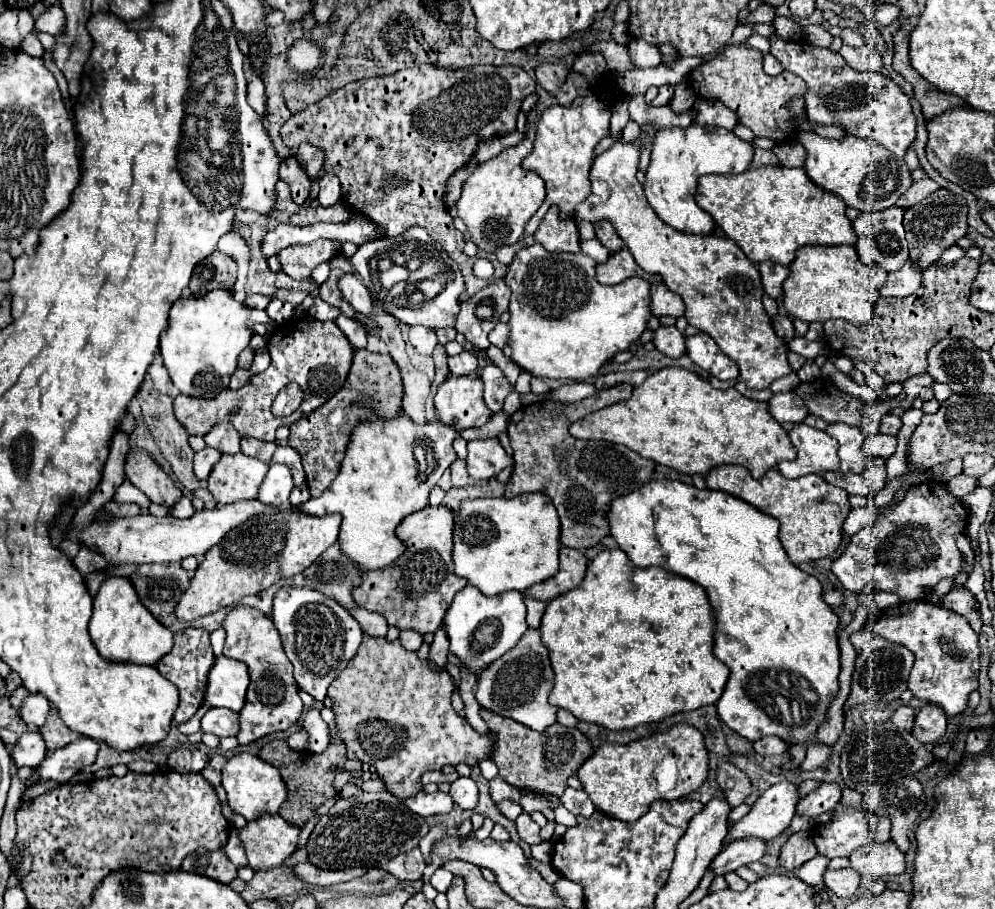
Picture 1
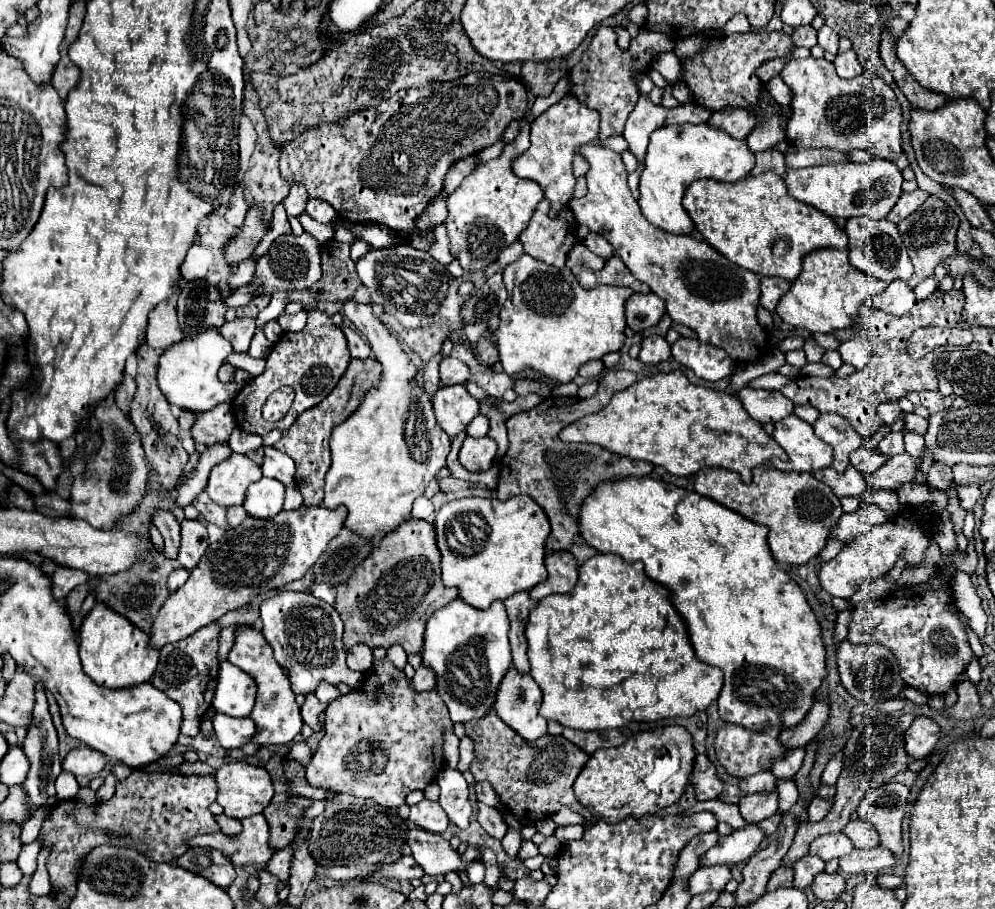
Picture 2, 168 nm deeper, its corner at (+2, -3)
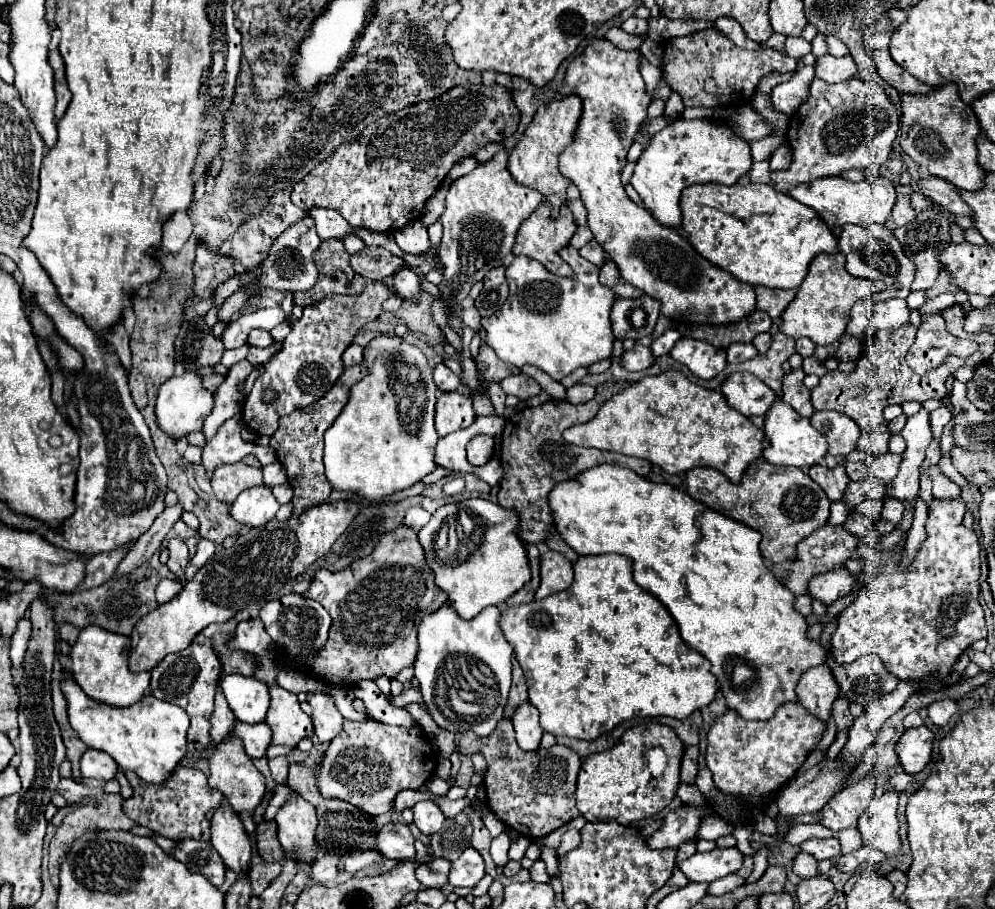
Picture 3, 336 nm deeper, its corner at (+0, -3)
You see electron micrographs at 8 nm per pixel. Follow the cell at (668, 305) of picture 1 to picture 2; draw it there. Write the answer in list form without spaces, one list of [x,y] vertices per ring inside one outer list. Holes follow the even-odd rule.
[[[634,293],[626,301],[626,323],[636,333],[656,325],[664,317],[664,313],[666,313],[666,305],[654,293],[648,293],[648,295]]]

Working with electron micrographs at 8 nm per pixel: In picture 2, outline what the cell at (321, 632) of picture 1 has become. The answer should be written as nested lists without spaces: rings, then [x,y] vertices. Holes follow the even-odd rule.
[[[280,591],[278,595],[266,599],[260,605],[262,617],[262,633],[274,649],[274,657],[280,667],[288,673],[294,693],[314,693],[318,683],[348,683],[348,687],[358,687],[364,677],[360,673],[348,669],[346,665],[346,649],[344,649],[344,625],[336,609],[312,593],[298,591]]]

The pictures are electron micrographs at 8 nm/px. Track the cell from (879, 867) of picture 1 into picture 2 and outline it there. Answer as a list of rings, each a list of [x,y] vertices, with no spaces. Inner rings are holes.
[[[882,845],[874,849],[854,849],[850,855],[840,859],[840,869],[844,875],[860,875],[860,873],[884,873],[892,871],[896,865],[894,853],[888,853]]]

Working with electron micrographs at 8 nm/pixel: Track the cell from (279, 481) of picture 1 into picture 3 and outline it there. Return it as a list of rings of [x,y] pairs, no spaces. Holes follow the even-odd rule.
[[[254,487],[246,489],[240,497],[236,497],[234,503],[228,505],[232,519],[246,527],[262,527],[270,519],[274,519],[276,511],[280,509],[278,501],[274,499],[272,491],[266,487]]]

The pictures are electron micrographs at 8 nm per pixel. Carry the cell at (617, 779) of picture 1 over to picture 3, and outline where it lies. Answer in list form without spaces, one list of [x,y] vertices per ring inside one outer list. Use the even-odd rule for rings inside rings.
[[[648,723],[648,725],[636,725],[634,729],[628,729],[616,747],[590,755],[582,761],[582,769],[578,773],[578,789],[576,789],[576,807],[580,815],[586,821],[614,819],[622,825],[630,825],[632,821],[640,821],[660,813],[676,797],[676,787],[680,783],[678,773],[680,773],[682,753],[684,753],[682,741],[666,725]],[[652,747],[668,747],[666,797],[654,797],[654,789],[650,789],[648,783],[646,753]]]

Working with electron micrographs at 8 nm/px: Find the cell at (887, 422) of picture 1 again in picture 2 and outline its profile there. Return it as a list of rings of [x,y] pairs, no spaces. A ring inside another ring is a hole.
[[[890,431],[890,433],[878,443],[878,449],[884,451],[884,453],[888,453],[890,457],[892,457],[892,455],[898,455],[898,453],[904,451],[904,441],[902,441],[902,437],[904,437],[902,431],[898,431],[898,433]]]

